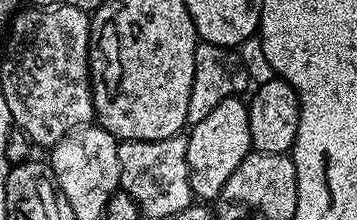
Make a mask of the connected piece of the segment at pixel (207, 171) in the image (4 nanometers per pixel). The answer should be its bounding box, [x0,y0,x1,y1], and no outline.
[186,96,253,202]

